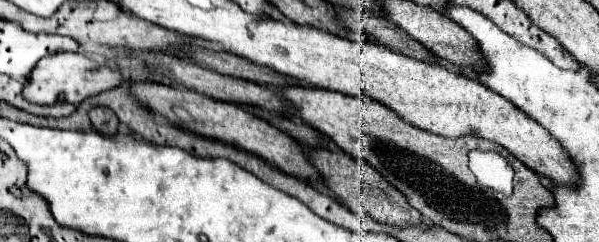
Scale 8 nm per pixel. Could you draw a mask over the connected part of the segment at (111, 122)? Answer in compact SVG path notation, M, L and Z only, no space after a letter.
M96 105L90 109L90 121L92 121L92 127L98 131L98 133L104 133L104 135L112 135L118 131L118 117L114 115L112 109L108 107L102 107L102 105Z

